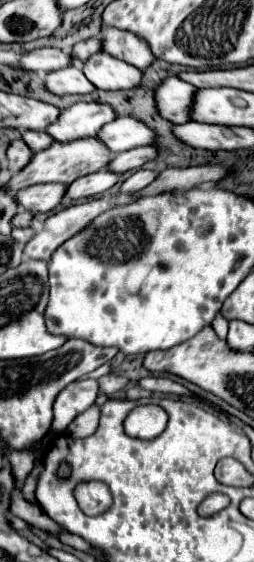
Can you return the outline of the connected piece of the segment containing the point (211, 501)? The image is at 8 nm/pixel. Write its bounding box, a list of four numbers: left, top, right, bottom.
[198,494,226,518]

